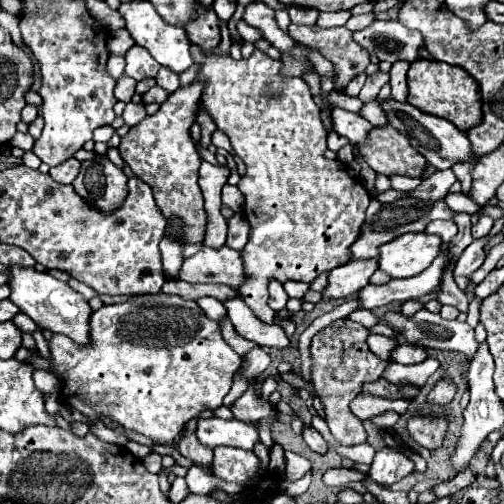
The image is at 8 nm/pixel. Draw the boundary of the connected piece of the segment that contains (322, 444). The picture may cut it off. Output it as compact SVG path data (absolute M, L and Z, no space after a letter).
M304 425L304 427L302 427L302 439L308 443L308 447L310 447L312 451L316 451L316 453L326 453L326 441L322 439L322 435L320 435L314 427Z

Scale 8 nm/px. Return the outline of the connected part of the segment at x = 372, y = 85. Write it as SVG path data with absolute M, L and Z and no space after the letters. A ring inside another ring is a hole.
M378 71L376 75L370 75L370 77L366 79L366 83L364 83L364 87L362 87L362 91L360 91L358 99L360 99L362 103L376 101L376 97L378 97L378 93L380 93L382 85L384 85L384 83L388 83L388 81L390 81L390 75L388 75L388 73Z

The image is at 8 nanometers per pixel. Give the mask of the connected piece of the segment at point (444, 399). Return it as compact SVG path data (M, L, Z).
M440 379L440 381L432 387L432 391L428 393L426 405L432 405L432 403L448 403L448 401L454 397L454 391L456 391L456 387L454 387L452 381Z

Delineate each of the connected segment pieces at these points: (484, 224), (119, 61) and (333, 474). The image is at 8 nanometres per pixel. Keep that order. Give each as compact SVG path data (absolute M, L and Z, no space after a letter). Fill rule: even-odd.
M480 217L478 223L472 227L472 237L480 239L480 237L488 235L490 229L492 229L492 217Z
M110 55L110 59L108 59L108 73L110 73L110 77L114 77L118 81L122 77L122 73L124 73L124 57Z
M346 468L329 469L323 475L323 481L327 486L345 486L351 481L359 481L368 477L367 473Z

